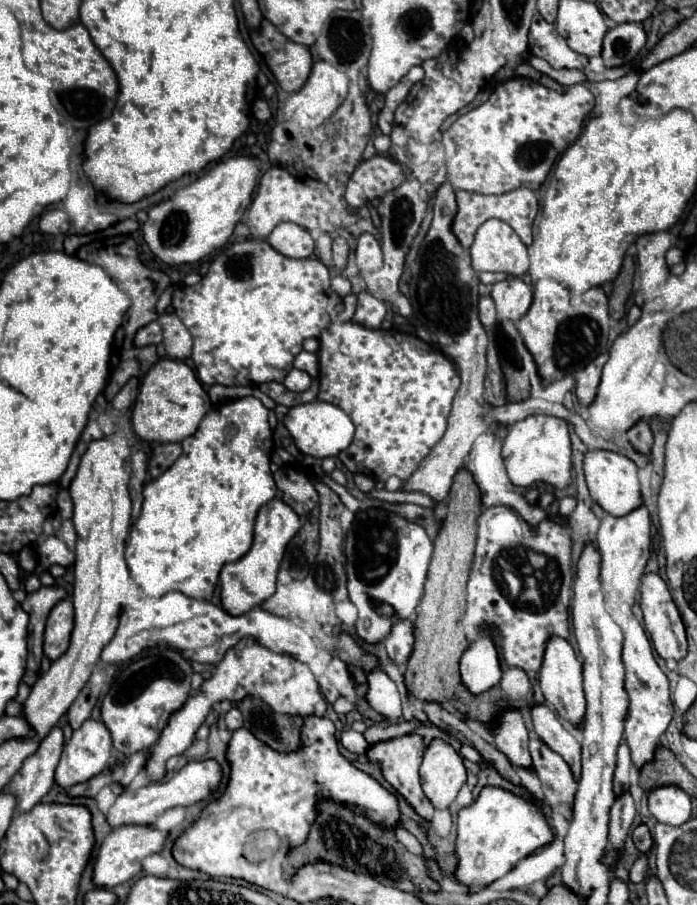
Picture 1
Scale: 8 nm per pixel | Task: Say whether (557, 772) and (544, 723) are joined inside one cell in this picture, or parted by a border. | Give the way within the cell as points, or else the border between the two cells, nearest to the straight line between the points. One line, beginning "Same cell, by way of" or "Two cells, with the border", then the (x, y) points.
Two cells, with the border (530, 706), (530, 716), (532, 717), (534, 732), (536, 732), (540, 740), (548, 748), (551, 748), (564, 758), (574, 778), (577, 780)

